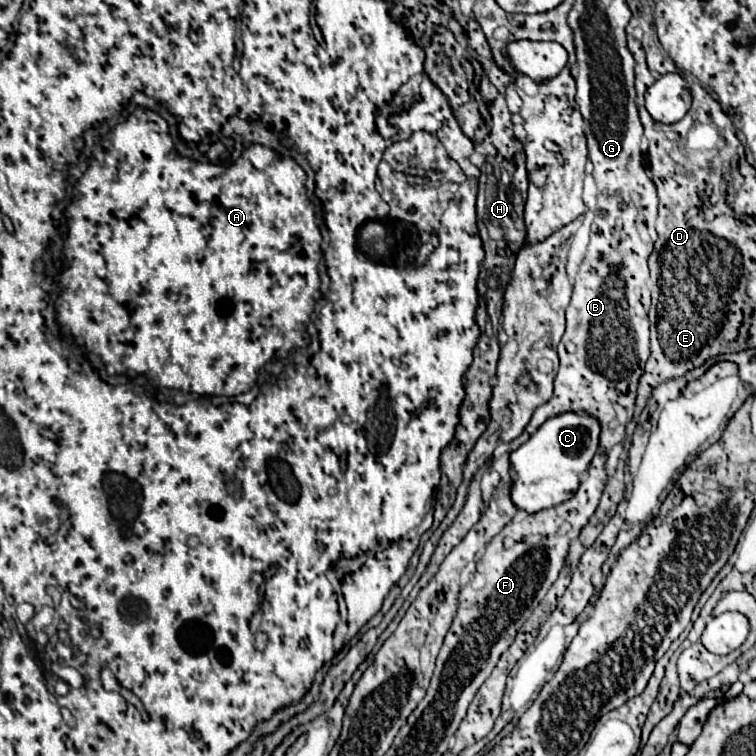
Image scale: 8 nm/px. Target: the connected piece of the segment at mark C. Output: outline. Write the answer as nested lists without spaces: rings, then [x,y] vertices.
[[[568,411],[546,419],[524,445],[510,453],[512,469],[516,471],[512,487],[512,501],[516,507],[528,513],[538,513],[572,499],[580,487],[580,473],[588,471],[598,445],[600,421],[596,421],[596,417]]]

